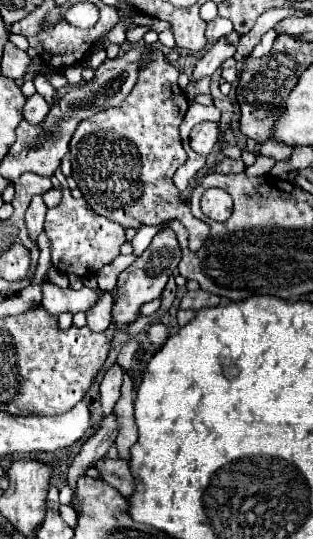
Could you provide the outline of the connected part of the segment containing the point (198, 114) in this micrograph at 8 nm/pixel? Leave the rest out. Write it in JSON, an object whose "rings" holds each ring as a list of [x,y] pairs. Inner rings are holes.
{"rings":[[[192,102],[184,119],[180,125],[180,137],[182,141],[189,139],[192,128],[203,121],[219,122],[221,112],[214,105],[203,106],[196,102]]]}

